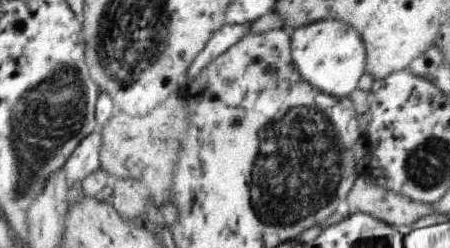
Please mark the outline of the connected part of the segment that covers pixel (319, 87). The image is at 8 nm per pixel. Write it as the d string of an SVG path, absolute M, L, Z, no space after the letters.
M324 19L297 27L290 37L294 66L316 91L349 96L366 72L366 48L360 32L342 20Z

